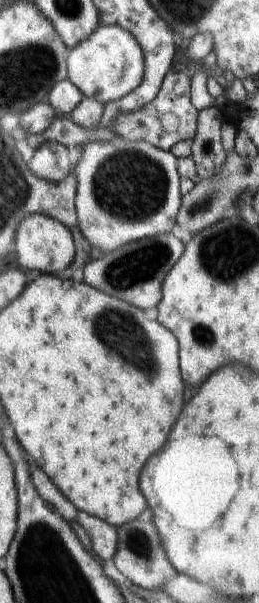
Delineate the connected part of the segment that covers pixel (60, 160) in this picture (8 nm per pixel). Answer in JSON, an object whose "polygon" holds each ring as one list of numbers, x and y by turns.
{"polygon":[[43,142,28,162,29,170,43,182,62,182,70,173,70,154,58,142]]}

